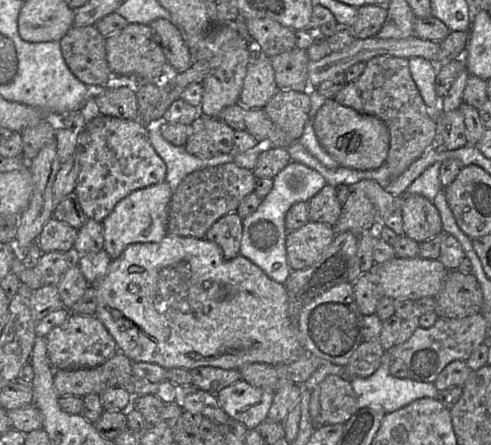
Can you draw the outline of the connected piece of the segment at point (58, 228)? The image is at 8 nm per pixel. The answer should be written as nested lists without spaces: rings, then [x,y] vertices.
[[[52,216],[43,226],[36,243],[43,253],[50,251],[72,253],[77,231]]]

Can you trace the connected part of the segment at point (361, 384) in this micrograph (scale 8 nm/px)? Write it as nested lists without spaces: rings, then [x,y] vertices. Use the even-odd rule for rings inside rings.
[[[391,355],[382,357],[379,368],[366,378],[353,377],[351,385],[357,396],[357,410],[370,405],[381,406],[386,413],[401,409],[421,398],[437,399],[434,383],[397,378],[390,373]]]

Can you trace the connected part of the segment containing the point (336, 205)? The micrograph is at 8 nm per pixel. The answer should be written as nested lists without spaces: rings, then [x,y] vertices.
[[[326,184],[318,193],[308,200],[310,220],[334,226],[342,212],[343,205],[339,202],[336,187]]]

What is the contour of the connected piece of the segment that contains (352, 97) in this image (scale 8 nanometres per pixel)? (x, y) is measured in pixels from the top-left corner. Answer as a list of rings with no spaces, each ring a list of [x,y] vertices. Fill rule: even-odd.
[[[377,56],[370,59],[362,75],[345,85],[334,99],[359,113],[377,117],[386,124],[390,133],[386,164],[391,178],[405,172],[437,140],[438,125],[427,112],[406,58]]]

